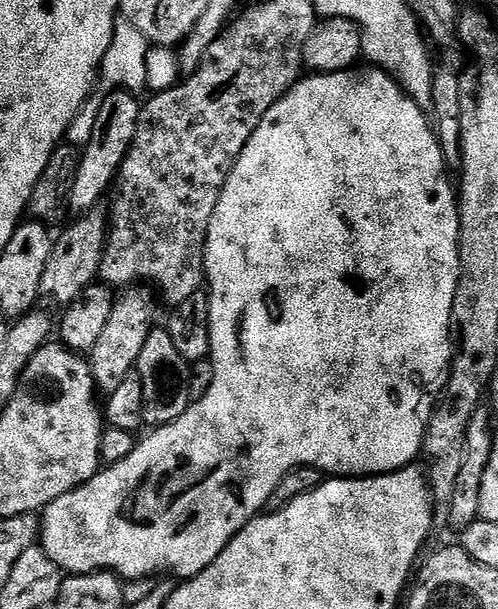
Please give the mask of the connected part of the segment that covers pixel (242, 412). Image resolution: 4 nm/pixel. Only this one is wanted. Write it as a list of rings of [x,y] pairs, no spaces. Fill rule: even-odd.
[[[354,66],[343,72],[309,74],[298,80],[297,85],[283,99],[275,102],[275,106],[271,106],[271,110],[267,110],[263,122],[259,122],[255,134],[251,134],[243,154],[239,154],[239,158],[223,186],[223,194],[219,194],[219,206],[215,206],[215,214],[211,214],[211,226],[207,230],[207,242],[205,243],[205,279],[209,293],[209,305],[211,306],[211,350],[209,351],[209,359],[212,360],[215,366],[215,382],[211,382],[211,390],[207,390],[207,394],[203,399],[193,400],[189,409],[178,420],[170,424],[164,424],[162,428],[152,429],[148,433],[150,436],[146,440],[142,439],[138,442],[135,450],[131,450],[131,454],[127,454],[127,458],[102,467],[101,471],[96,472],[86,484],[71,490],[67,494],[63,494],[63,498],[55,498],[55,502],[48,504],[40,513],[40,547],[44,548],[45,553],[66,573],[115,572],[126,581],[147,580],[164,574],[166,577],[176,578],[178,581],[184,582],[190,580],[192,576],[199,575],[203,570],[207,570],[207,566],[211,566],[211,562],[215,562],[215,558],[219,558],[219,554],[223,554],[223,550],[236,538],[239,530],[243,530],[243,526],[247,526],[256,516],[262,515],[263,509],[268,505],[271,494],[275,494],[275,486],[279,486],[279,482],[283,482],[283,478],[287,478],[287,474],[292,472],[294,468],[318,468],[322,474],[328,474],[333,478],[382,476],[385,472],[398,472],[400,468],[410,467],[416,461],[413,459],[417,455],[419,457],[422,455],[425,447],[425,429],[427,424],[424,419],[421,421],[420,416],[421,387],[428,380],[433,384],[437,384],[440,382],[441,376],[442,380],[448,377],[453,363],[455,341],[453,332],[449,327],[451,326],[451,310],[455,302],[455,290],[459,286],[459,278],[461,277],[461,239],[459,238],[459,222],[461,219],[457,213],[459,196],[455,191],[454,181],[453,184],[449,181],[451,172],[445,165],[443,150],[440,148],[434,125],[431,123],[426,109],[420,108],[405,93],[405,89],[401,87],[400,83],[390,76],[384,68],[376,66],[361,67]]]

